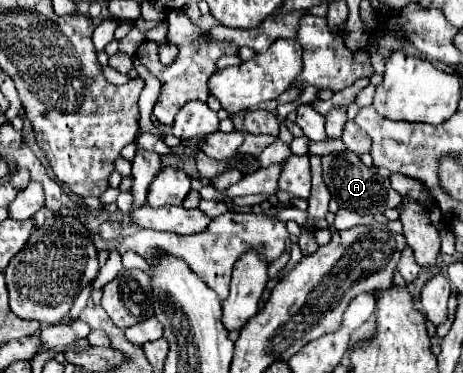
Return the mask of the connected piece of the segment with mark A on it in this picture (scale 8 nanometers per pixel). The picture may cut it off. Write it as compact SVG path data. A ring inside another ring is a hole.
M350 150L330 152L330 154L322 156L322 168L324 168L324 182L328 184L328 190L332 192L332 198L342 208L356 210L358 214L382 214L384 210L396 208L402 202L402 196L390 186L390 180L374 174Z

